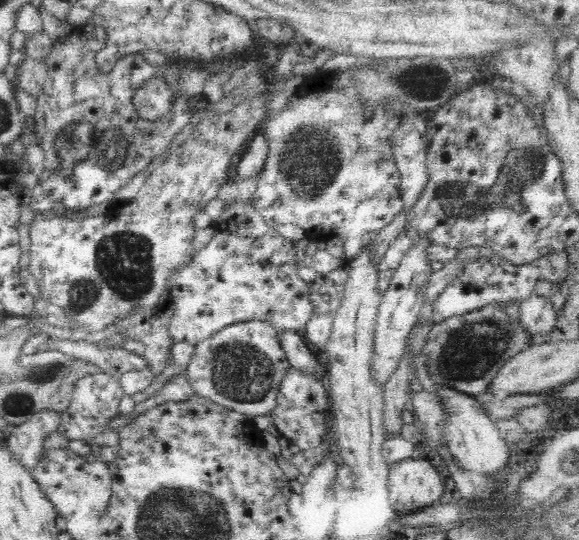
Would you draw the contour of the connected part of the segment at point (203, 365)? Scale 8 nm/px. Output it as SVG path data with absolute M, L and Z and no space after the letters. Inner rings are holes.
M251 320L231 324L205 341L197 342L193 357L181 374L199 396L231 408L241 417L255 419L275 410L277 395L290 364L281 348L277 327L268 321Z

